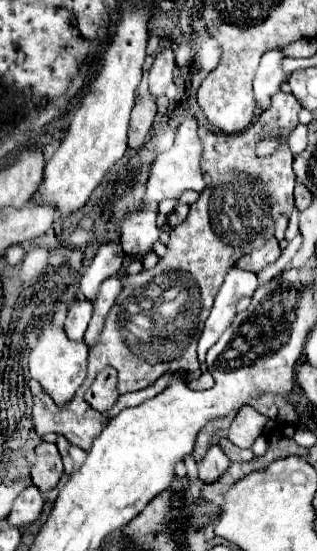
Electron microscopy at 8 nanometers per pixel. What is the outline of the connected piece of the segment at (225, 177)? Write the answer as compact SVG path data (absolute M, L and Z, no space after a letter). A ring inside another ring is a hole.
M279 90L271 102L273 104L247 130L233 136L203 126L199 128L199 138L203 142L201 170L211 176L211 184L201 192L199 200L191 204L189 218L171 228L167 254L157 262L157 266L141 270L135 276L121 276L123 290L107 314L97 342L89 348L87 378L75 396L63 406L57 406L45 390L39 398L33 398L33 424L39 436L45 436L47 432L63 434L71 444L89 450L91 440L102 432L109 419L83 400L83 392L105 366L113 366L119 372L119 392L143 390L173 368L185 372L199 368L197 338L201 336L205 318L209 316L213 298L221 288L229 266L241 258L241 250L255 250L273 236L273 214L283 212L289 216L295 208L291 150L281 146L273 156L257 158L253 146L263 136L289 134L289 130L299 124L297 114L301 104L291 92L283 90ZM213 200L215 222L211 212ZM137 314L145 314L145 326L141 326L143 322L137 320ZM147 332L153 332L153 336L147 336Z

